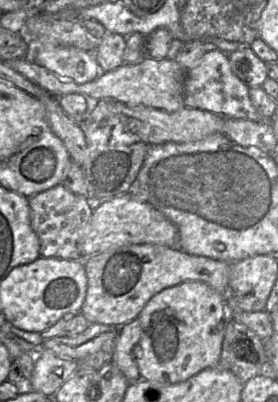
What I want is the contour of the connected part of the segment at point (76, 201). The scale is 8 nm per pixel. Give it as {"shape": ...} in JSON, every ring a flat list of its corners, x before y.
{"shape":[[58,184,28,198,28,204,31,227,40,243,40,257,81,260,80,241,87,231,93,211,90,200]]}

